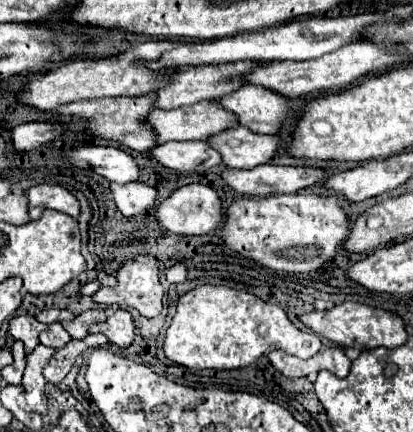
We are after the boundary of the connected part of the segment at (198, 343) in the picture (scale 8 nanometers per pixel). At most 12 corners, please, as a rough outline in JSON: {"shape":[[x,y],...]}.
{"shape":[[206,283],[178,299],[164,353],[238,369],[274,349],[308,359],[320,337],[282,307]]}

